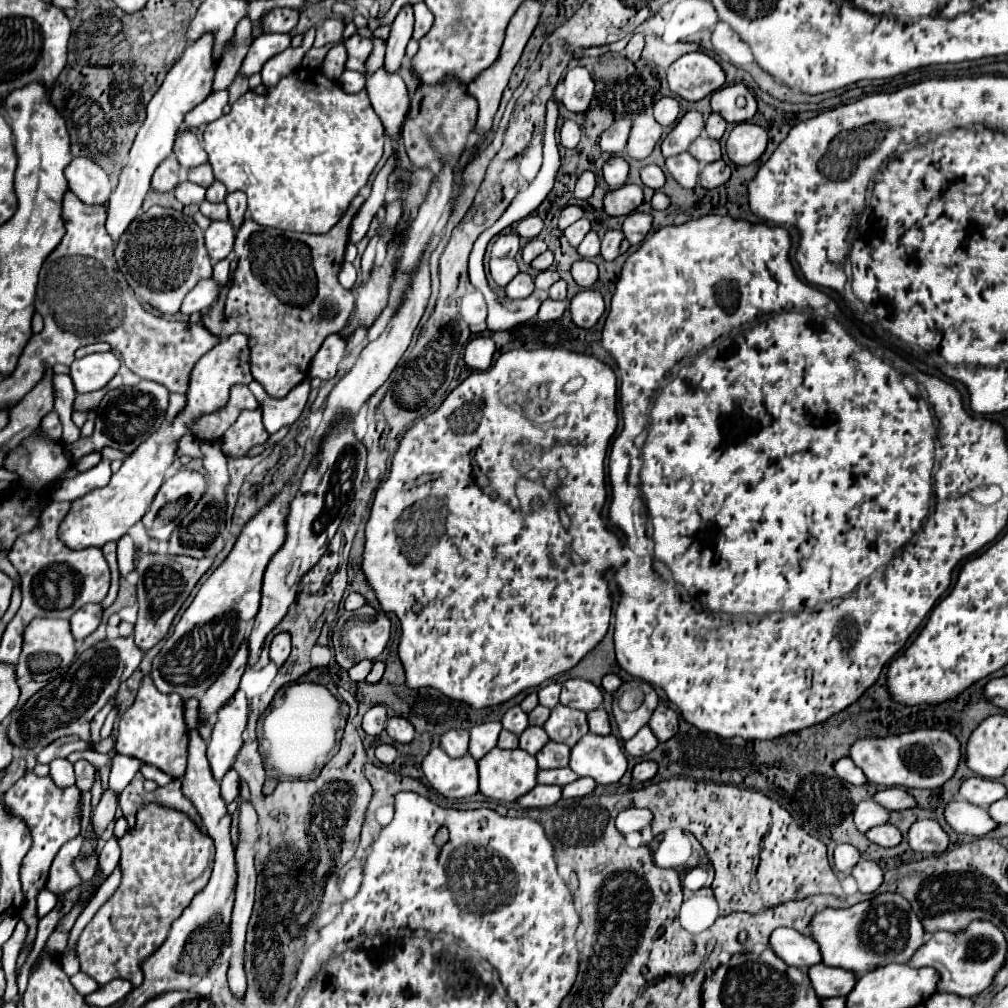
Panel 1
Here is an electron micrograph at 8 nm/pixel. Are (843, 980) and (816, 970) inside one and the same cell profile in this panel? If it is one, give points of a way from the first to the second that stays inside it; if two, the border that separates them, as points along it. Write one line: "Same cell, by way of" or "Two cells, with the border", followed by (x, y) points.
Same cell, by way of (828, 977)

